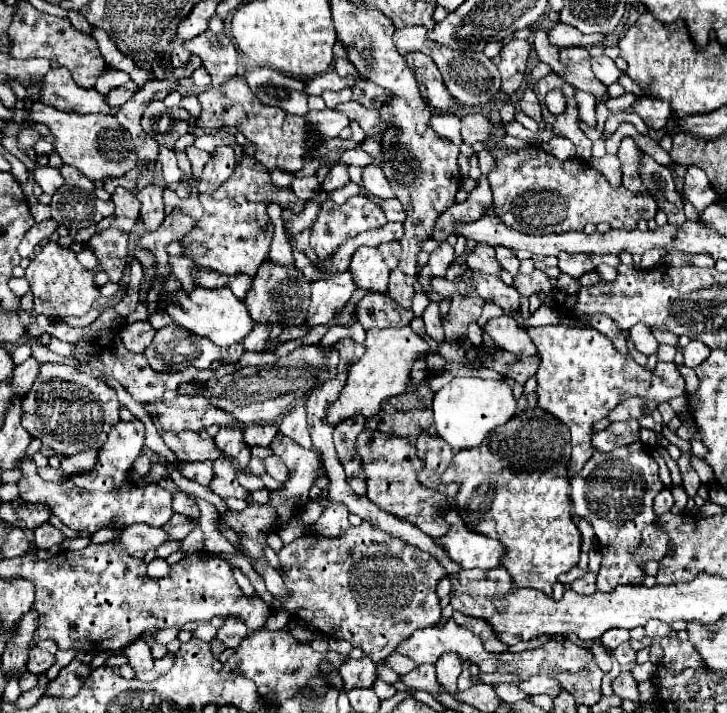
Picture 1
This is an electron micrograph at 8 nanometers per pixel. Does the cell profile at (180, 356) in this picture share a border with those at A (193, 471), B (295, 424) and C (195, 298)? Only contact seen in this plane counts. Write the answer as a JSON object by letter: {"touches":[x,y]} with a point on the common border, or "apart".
{"A":"apart","B":"apart","C":{"touches":[205,336]}}

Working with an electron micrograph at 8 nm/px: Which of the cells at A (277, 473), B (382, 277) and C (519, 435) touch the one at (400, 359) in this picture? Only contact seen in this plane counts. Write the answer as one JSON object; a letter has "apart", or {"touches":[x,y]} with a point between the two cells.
{"A":"apart","B":"apart","C":"apart"}

